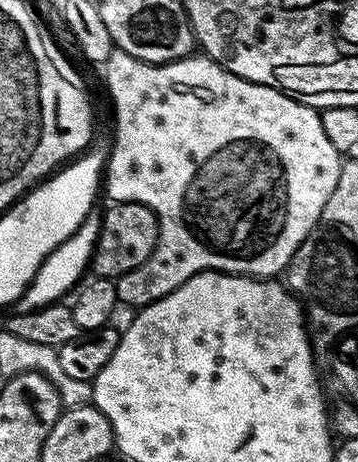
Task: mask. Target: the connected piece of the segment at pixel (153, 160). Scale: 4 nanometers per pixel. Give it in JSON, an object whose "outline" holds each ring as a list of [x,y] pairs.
{"outline":[[[112,52],[107,57],[107,90],[115,101],[115,147],[110,148],[105,162],[105,194],[111,197],[112,203],[136,202],[145,204],[157,216],[159,221],[159,239],[145,264],[122,274],[117,280],[119,300],[125,307],[142,308],[161,300],[161,296],[169,296],[185,280],[194,274],[206,270],[219,270],[222,274],[245,274],[248,278],[270,278],[282,275],[291,262],[297,248],[310,236],[311,231],[319,224],[319,217],[325,208],[325,200],[333,196],[333,188],[337,188],[337,176],[341,165],[341,156],[333,144],[329,144],[329,136],[325,136],[325,128],[321,128],[320,111],[314,106],[306,106],[298,102],[290,94],[283,94],[268,86],[245,80],[224,66],[218,66],[214,60],[206,56],[188,56],[178,58],[176,62],[166,62],[158,66],[152,62],[142,62],[122,52]]]}

